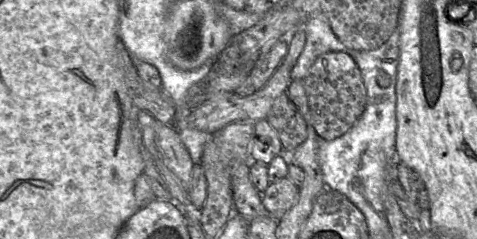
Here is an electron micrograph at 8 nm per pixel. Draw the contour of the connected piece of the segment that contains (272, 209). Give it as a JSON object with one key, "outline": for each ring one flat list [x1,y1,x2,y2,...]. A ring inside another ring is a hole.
{"outline":[[288,178,270,184,261,194,261,199,269,216,277,222,288,213,298,199,299,189]]}

